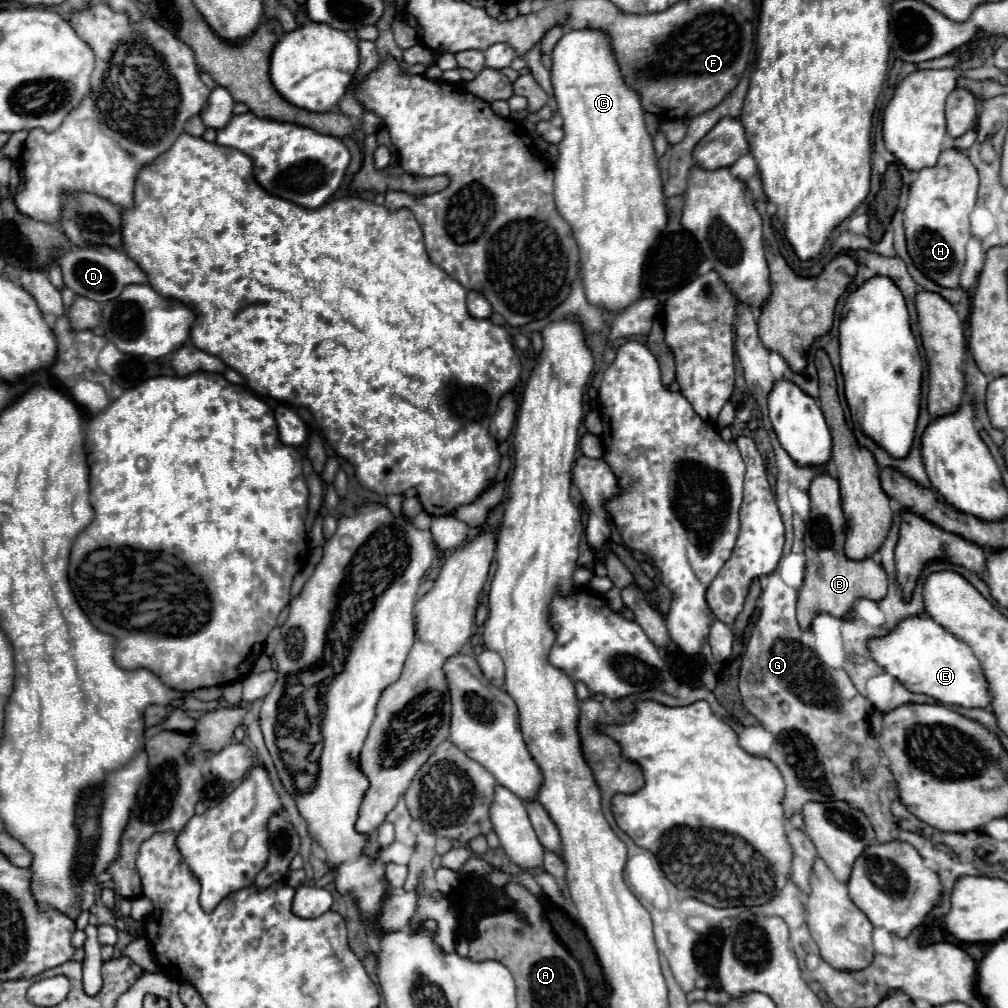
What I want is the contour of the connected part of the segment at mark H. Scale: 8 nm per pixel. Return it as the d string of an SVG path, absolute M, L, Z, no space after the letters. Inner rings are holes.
M950 147L940 153L938 163L930 169L922 169L916 181L910 185L908 205L904 209L904 229L908 255L928 279L946 289L960 285L960 273L966 261L966 243L970 235L970 213L976 205L978 173L970 159Z

